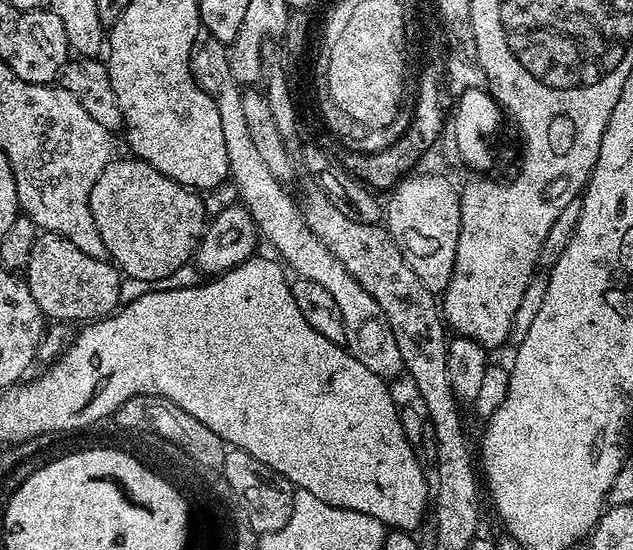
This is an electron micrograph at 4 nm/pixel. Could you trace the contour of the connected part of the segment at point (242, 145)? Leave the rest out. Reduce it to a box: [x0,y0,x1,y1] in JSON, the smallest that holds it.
[188,34,405,378]

